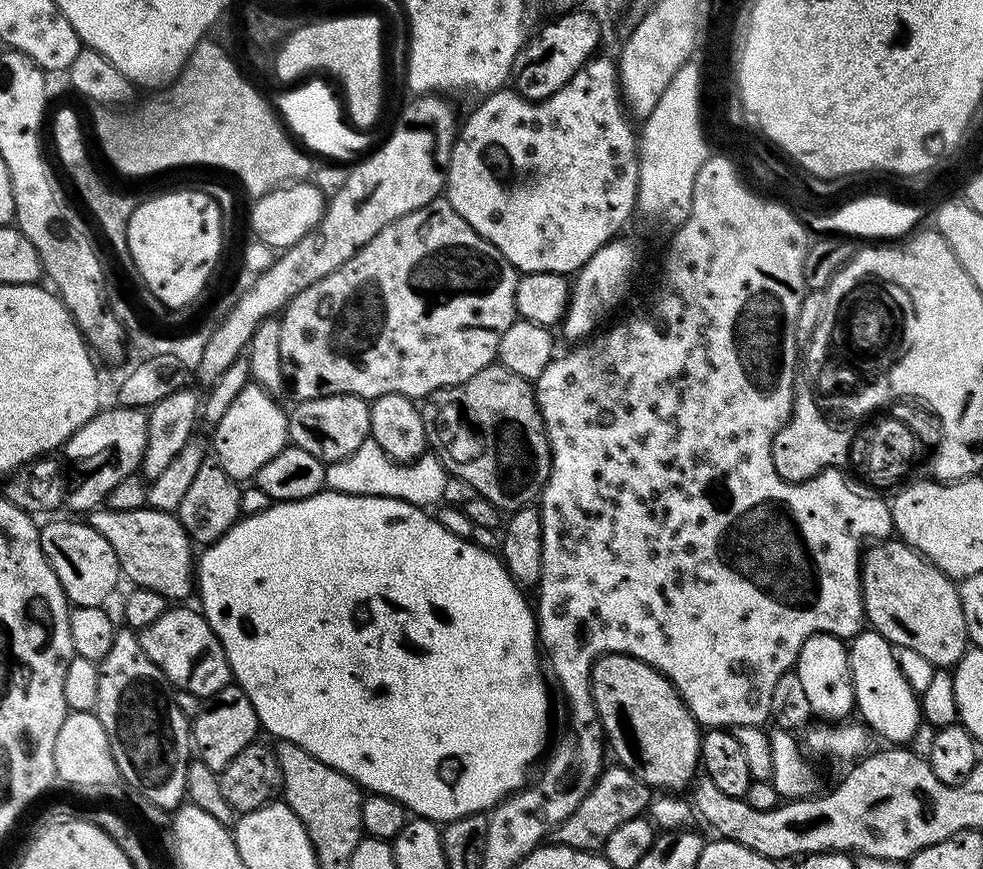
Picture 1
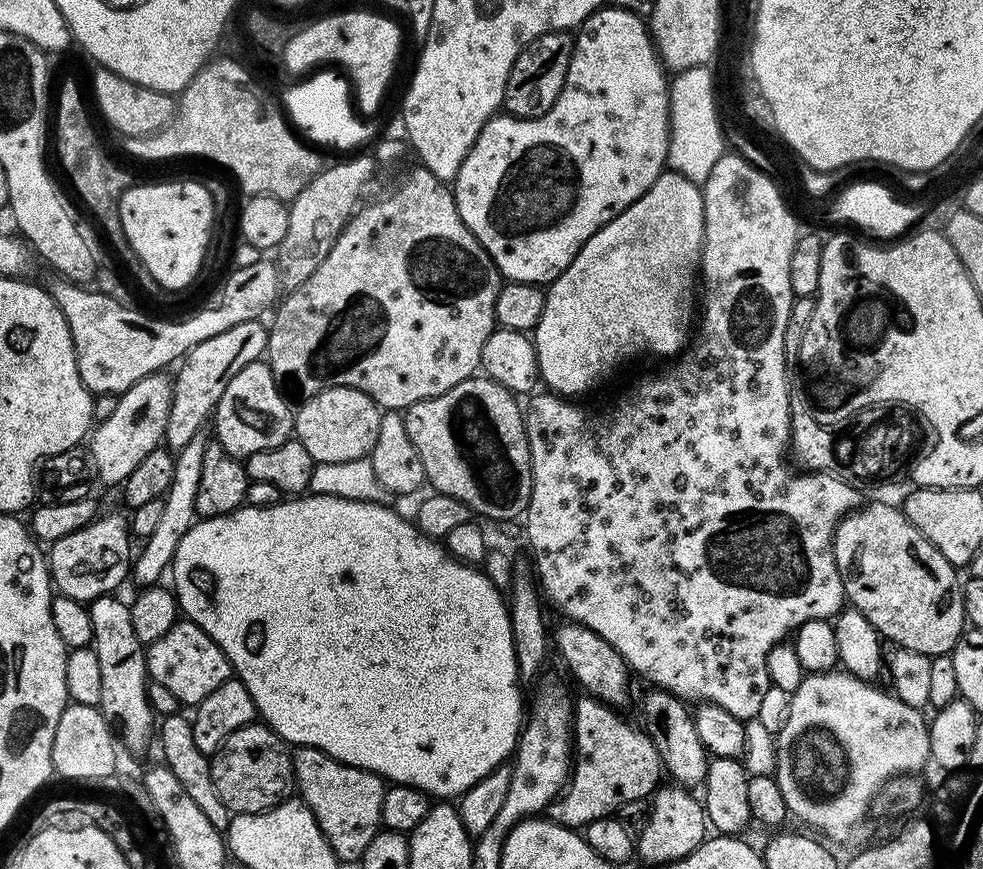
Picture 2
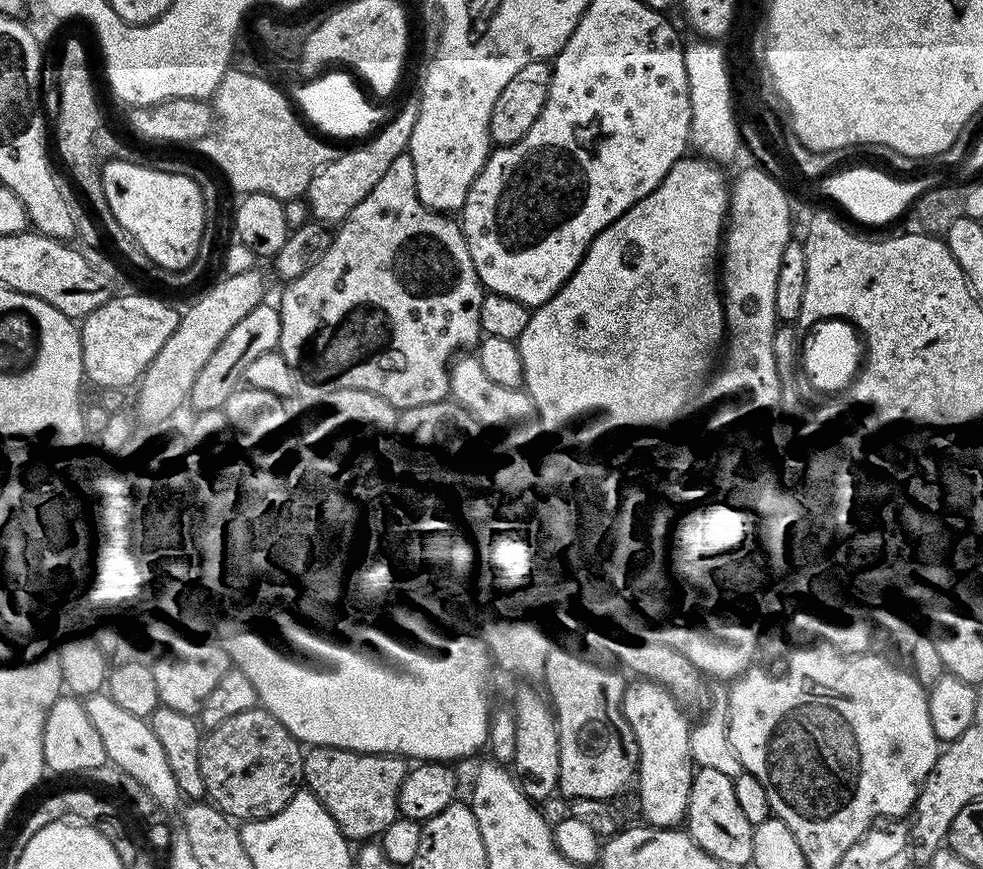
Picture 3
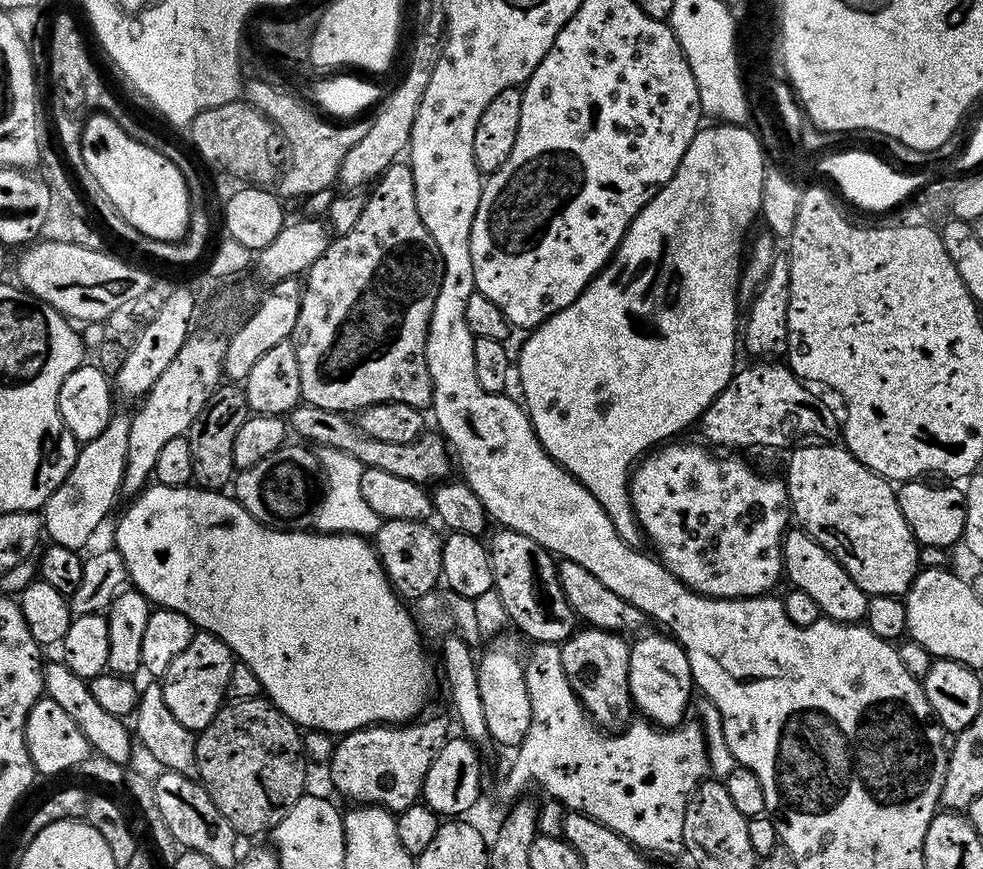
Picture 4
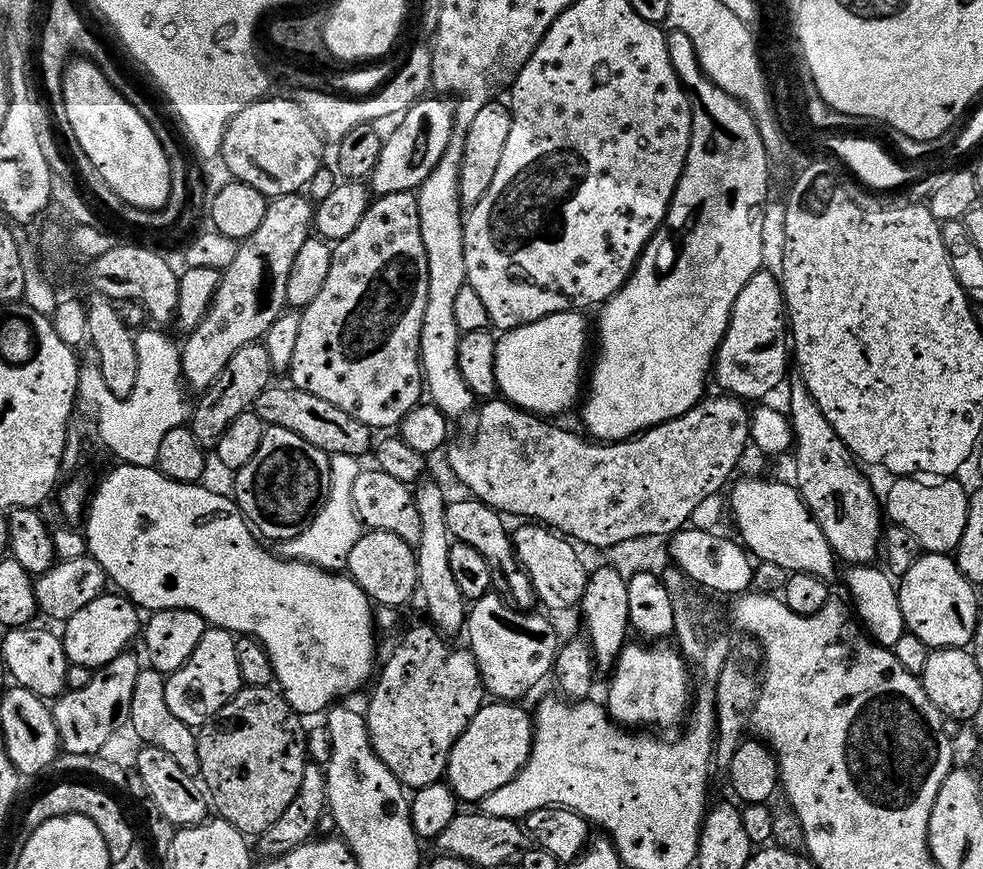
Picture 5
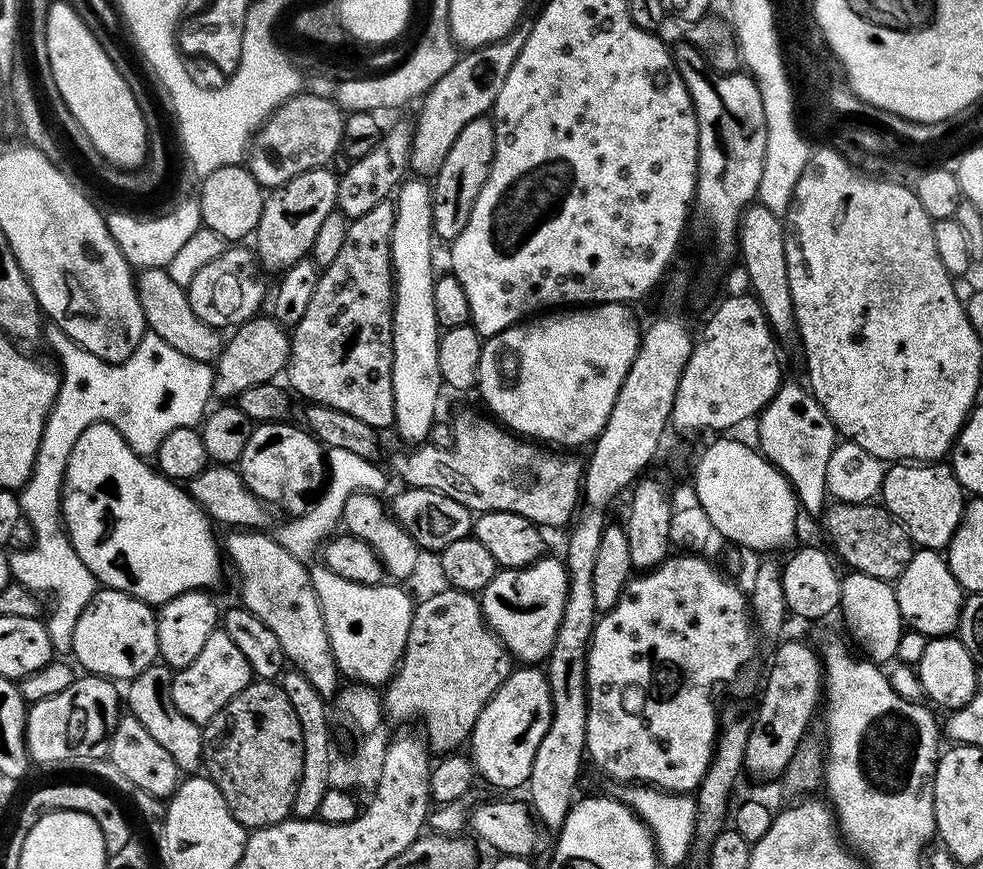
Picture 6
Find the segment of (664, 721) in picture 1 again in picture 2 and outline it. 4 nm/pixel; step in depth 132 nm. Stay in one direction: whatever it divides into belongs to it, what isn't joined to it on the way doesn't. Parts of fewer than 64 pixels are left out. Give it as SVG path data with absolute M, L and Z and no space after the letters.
M560 622L556 632L554 628L554 652L568 663L568 672L584 687L583 691L595 700L601 700L604 704L611 704L613 708L623 709L623 704L628 700L628 676L630 669L628 664L594 630L590 630L581 624Z

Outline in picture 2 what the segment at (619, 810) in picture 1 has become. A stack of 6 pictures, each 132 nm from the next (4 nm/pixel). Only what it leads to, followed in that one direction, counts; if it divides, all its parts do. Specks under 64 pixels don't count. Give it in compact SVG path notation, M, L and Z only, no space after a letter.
M581 695L580 701L572 704L572 775L569 776L563 792L548 805L546 812L555 824L561 824L573 830L582 830L598 818L619 813L626 802L647 801L656 790L662 777L660 755L648 733L636 728L628 720L620 717L621 713L611 704L595 700L593 696Z

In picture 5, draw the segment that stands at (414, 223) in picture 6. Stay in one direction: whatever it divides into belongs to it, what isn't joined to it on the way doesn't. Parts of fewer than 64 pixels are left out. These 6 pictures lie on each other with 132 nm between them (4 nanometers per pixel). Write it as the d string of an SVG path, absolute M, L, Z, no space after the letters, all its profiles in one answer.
M436 484L415 485L418 519L422 522L422 536L414 546L418 562L418 596L424 599L428 607L427 619L431 627L445 637L452 638L456 631L463 629L466 624L466 601L462 590L458 590L458 582L454 582L454 574L450 570L450 546L453 539L446 530L446 495Z

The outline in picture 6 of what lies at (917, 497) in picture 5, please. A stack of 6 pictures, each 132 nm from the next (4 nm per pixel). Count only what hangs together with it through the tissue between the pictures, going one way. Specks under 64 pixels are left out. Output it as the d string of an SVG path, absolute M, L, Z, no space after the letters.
M896 462L885 471L879 499L912 539L913 545L947 549L962 518L966 493L951 467L944 462Z

